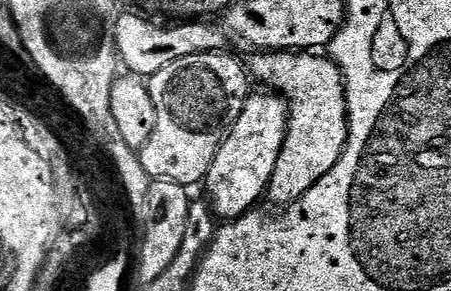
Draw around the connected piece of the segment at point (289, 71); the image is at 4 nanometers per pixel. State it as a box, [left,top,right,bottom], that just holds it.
[249,51,350,207]

